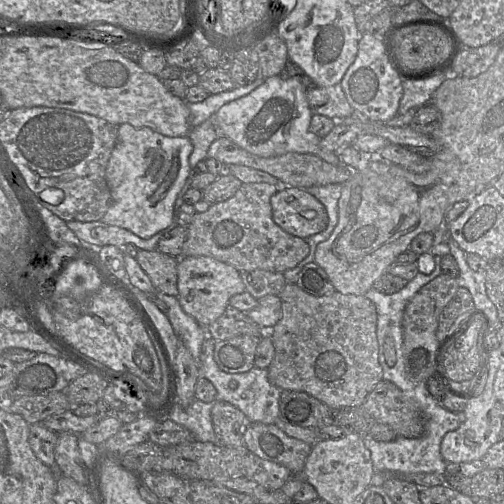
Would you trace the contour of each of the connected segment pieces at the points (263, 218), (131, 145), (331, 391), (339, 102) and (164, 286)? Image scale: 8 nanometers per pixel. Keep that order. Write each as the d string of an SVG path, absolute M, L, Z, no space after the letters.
M265 182L243 183L231 198L210 205L205 212L196 213L188 226L181 257L208 256L233 265L238 271L259 269L284 273L296 267L309 254L310 248L304 238L287 233L274 222L271 197L279 188L280 186Z
M118 125L116 144L105 171L111 203L101 221L127 229L143 239L167 228L173 219L177 195L190 174L192 151L188 136L170 137L148 127Z
M288 281L279 294L281 300L281 318L268 331L275 347L275 356L268 370L269 381L280 390L305 392L318 399L331 410L344 407L362 406L367 395L383 379L383 369L379 362L379 344L377 339L377 309L375 304L365 295L343 294L334 291L332 294L314 296L302 290L295 282Z
M339 84L329 87L314 87L306 90L312 114L327 116L335 121L355 114Z
M139 250L135 258L156 291L178 296L178 258L156 250Z

